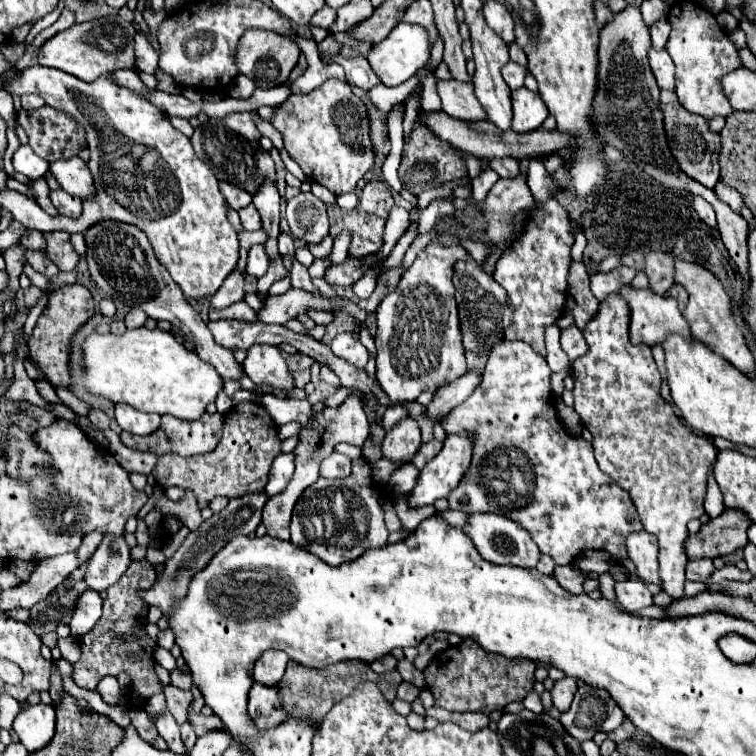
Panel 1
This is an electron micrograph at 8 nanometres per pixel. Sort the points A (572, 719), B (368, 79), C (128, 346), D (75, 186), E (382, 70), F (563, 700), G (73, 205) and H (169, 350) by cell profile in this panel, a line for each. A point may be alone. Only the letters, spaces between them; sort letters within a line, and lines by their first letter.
A
B
C H
D
E
F
G

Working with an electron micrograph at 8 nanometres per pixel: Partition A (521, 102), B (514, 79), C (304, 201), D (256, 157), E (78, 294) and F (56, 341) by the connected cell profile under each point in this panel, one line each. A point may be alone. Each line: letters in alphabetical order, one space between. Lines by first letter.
A
B
C
D
E F

